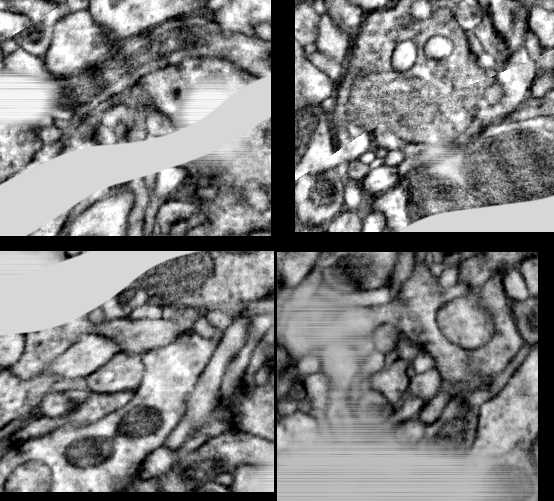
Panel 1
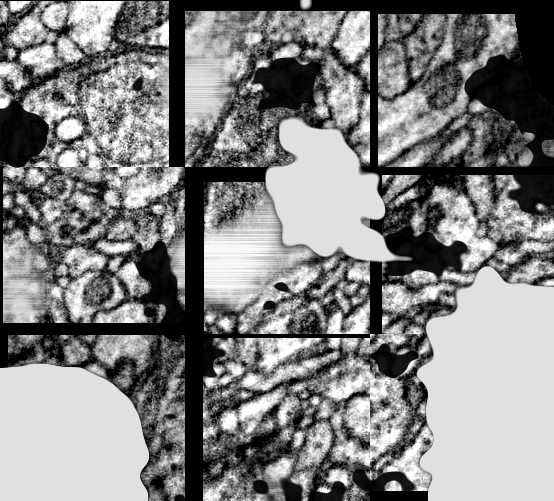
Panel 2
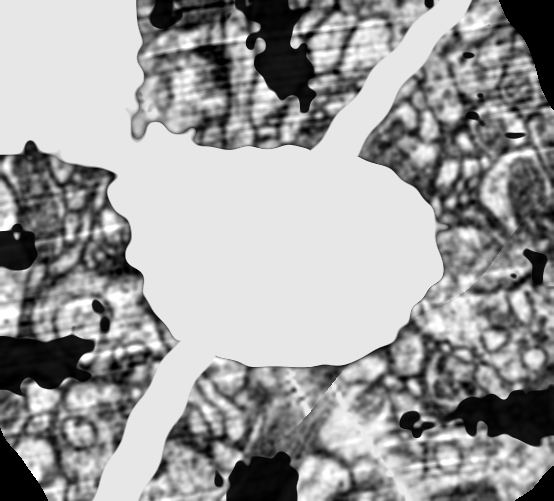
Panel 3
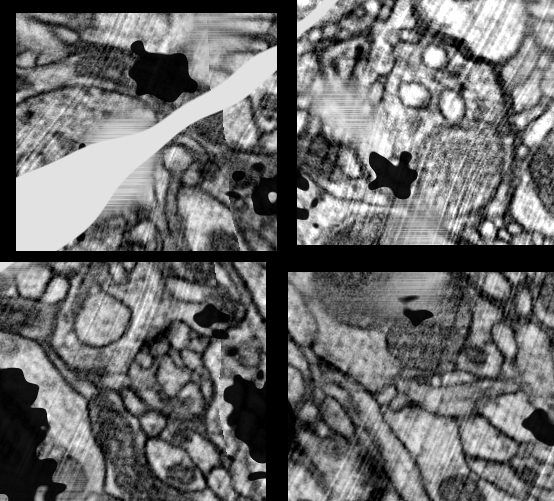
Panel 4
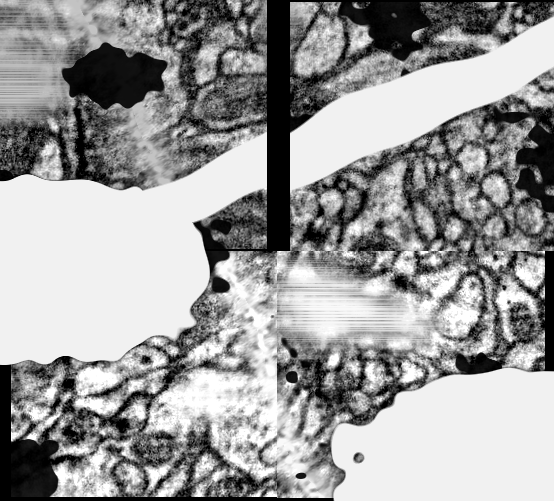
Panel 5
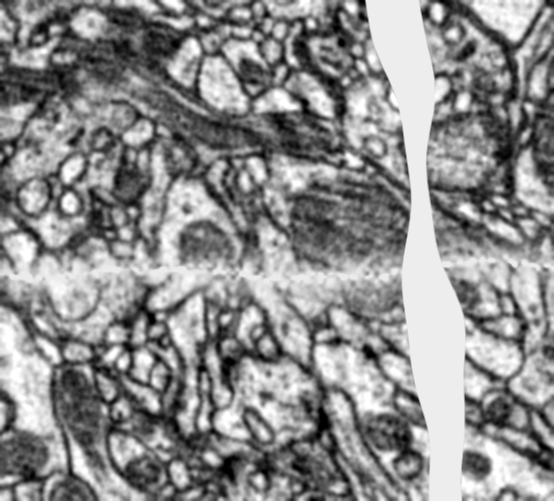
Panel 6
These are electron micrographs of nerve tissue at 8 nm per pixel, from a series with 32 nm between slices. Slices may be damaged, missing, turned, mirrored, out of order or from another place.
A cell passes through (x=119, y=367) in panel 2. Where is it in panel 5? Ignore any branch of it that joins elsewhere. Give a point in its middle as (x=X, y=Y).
(x=324, y=45)

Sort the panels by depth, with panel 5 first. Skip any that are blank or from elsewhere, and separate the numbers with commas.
5, 6, 3, 4, 1, 2

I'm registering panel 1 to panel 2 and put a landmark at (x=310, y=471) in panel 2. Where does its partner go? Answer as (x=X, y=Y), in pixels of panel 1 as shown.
(x=505, y=257)

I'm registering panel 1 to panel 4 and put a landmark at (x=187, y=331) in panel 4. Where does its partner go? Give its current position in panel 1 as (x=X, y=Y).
(x=377, y=334)

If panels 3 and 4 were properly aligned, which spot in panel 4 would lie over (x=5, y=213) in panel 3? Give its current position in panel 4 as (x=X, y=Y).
(x=87, y=453)

